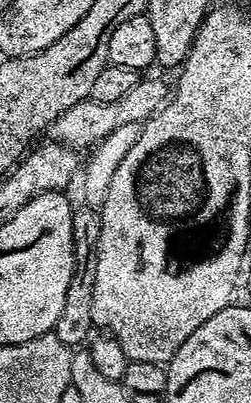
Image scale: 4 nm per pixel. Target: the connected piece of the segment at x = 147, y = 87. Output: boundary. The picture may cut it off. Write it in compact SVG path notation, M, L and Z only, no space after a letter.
M143 78L135 85L133 90L127 95L122 95L121 99L113 103L98 103L94 100L86 100L75 104L74 107L58 117L46 131L51 142L60 143L65 147L76 151L93 148L106 135L110 135L115 128L122 127L123 124L140 123L143 124L148 118L169 100L170 87L160 79Z

